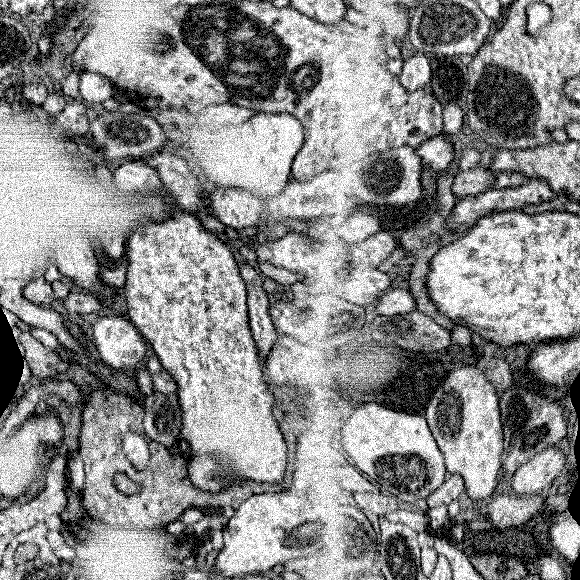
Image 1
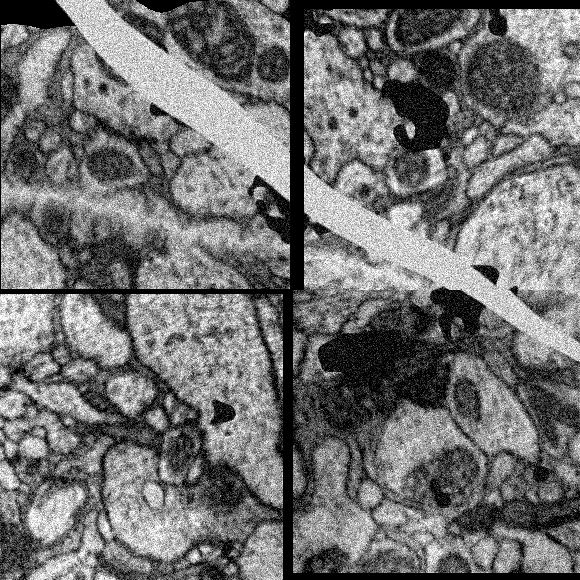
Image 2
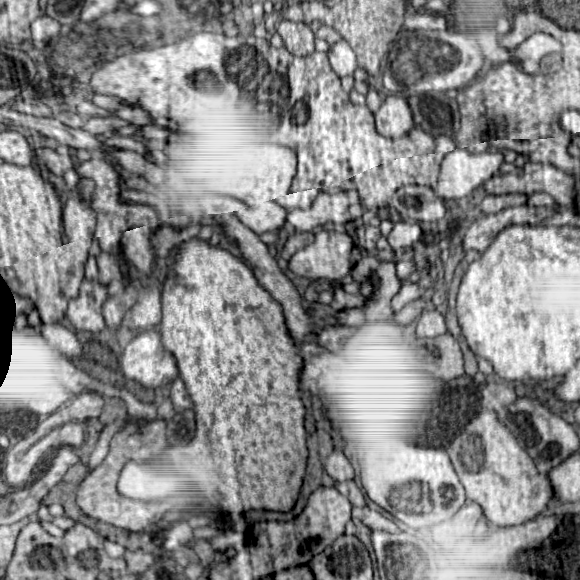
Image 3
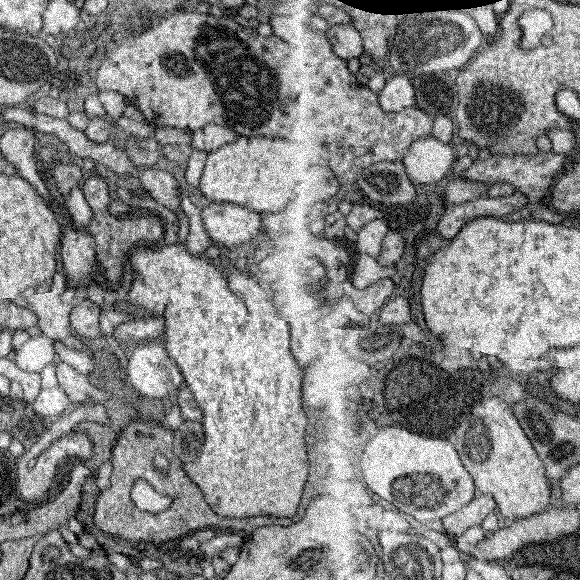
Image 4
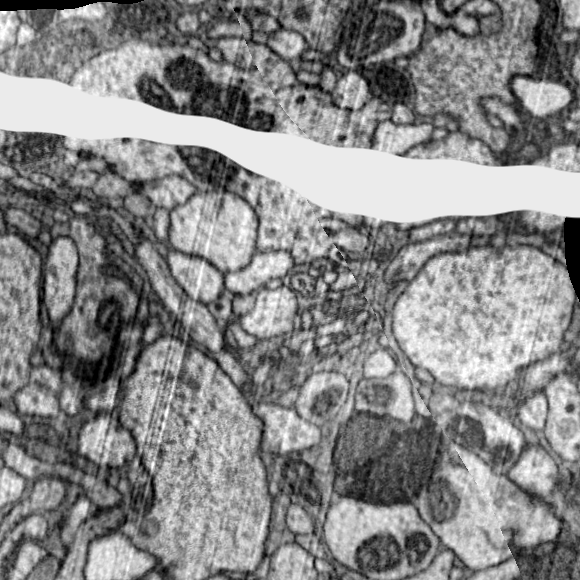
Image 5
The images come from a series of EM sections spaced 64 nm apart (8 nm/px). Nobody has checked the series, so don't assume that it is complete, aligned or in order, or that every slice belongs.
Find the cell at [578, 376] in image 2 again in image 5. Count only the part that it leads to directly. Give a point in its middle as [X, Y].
[533, 413]

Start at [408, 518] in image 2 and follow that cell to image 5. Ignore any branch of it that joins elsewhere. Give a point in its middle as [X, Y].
[310, 543]

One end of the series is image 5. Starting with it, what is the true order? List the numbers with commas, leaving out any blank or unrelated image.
5, 3, 4, 1, 2

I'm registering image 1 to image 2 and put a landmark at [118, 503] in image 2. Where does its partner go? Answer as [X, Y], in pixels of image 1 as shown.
[95, 456]

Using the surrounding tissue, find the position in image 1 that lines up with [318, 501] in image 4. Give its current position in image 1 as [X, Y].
[309, 478]

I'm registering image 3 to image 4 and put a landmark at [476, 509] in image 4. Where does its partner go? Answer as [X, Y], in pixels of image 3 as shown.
[467, 514]

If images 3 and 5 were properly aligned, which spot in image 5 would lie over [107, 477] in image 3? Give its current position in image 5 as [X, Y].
[78, 567]

